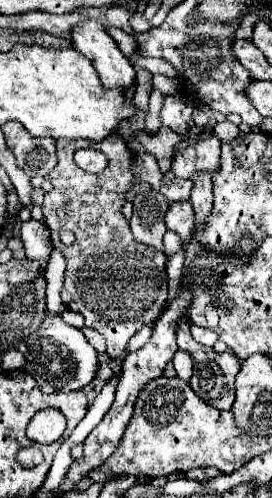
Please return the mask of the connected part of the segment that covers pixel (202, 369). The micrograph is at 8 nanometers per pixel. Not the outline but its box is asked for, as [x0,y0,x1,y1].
[177,321,239,411]

